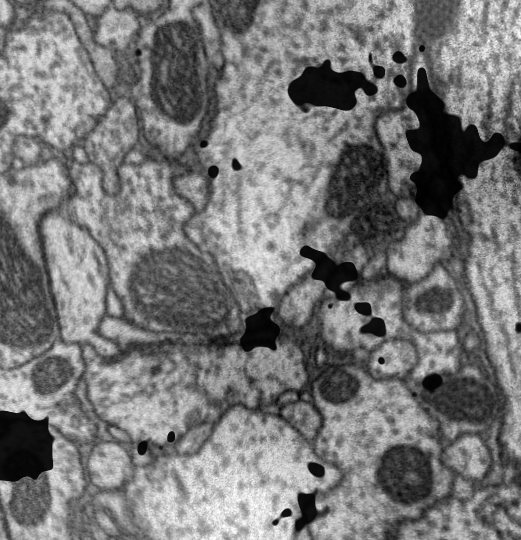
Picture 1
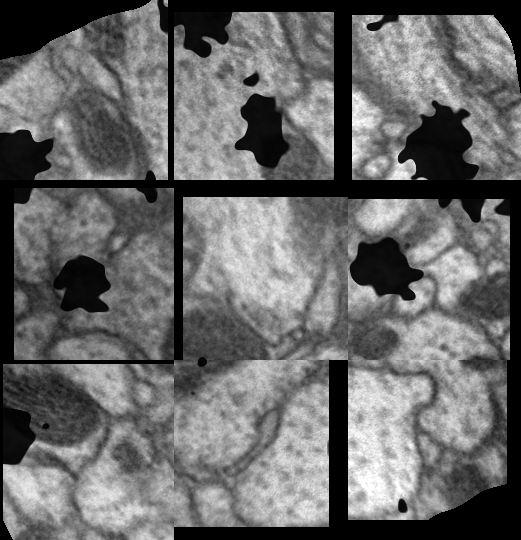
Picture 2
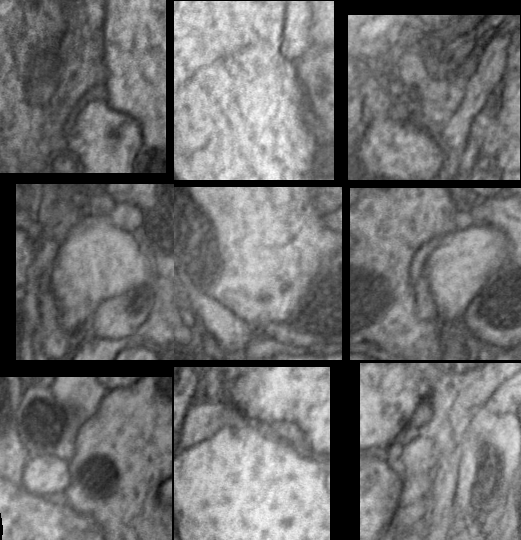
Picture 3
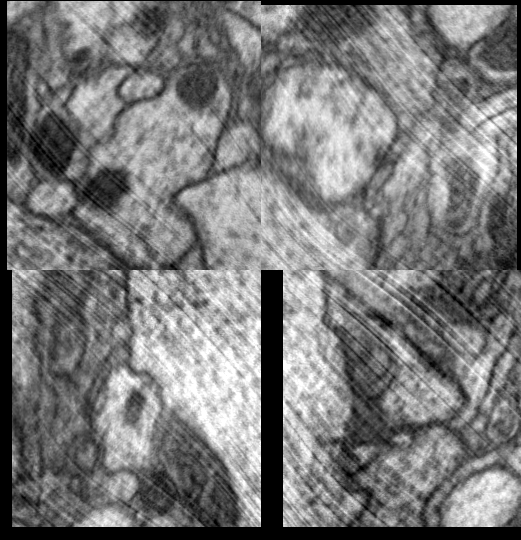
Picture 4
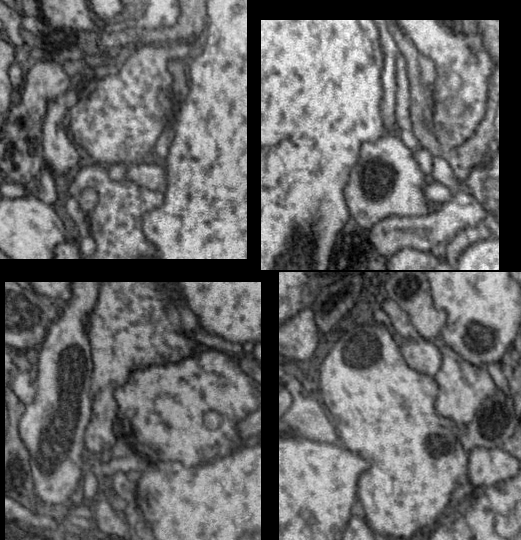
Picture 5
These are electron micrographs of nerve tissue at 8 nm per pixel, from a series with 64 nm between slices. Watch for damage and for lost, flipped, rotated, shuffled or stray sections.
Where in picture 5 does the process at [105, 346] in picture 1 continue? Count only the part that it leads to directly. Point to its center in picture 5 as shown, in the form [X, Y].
[28, 231]

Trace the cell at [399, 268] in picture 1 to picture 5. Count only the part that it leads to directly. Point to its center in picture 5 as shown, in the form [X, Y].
[485, 306]

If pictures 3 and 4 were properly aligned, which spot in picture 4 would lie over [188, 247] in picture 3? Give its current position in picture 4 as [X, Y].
[202, 495]

